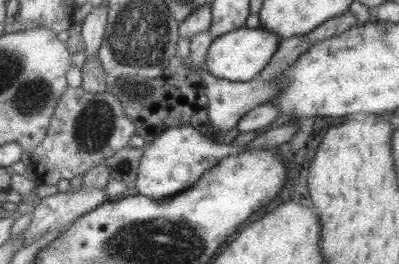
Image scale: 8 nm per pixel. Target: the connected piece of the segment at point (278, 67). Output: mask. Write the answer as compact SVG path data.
M306 34L295 35L282 41L279 41L278 48L271 55L269 62L258 73L259 78L265 81L271 81L283 72L287 65L290 65L298 54L308 49L308 36Z

